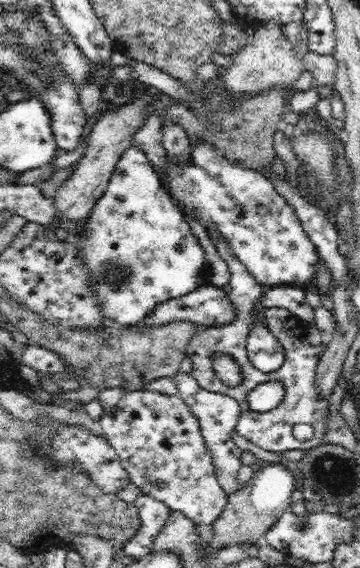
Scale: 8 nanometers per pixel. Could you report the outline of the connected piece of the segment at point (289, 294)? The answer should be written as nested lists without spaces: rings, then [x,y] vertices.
[[[283,284],[273,286],[270,291],[262,294],[259,305],[266,308],[281,307],[297,315],[301,320],[314,324],[314,311],[307,302],[305,302],[306,292],[301,286],[291,286]]]

